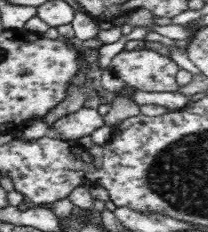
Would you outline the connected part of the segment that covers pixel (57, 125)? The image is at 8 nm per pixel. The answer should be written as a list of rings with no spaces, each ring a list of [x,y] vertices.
[[[83,107],[79,111],[57,118],[50,125],[49,132],[58,140],[76,141],[79,137],[90,135],[92,131],[103,125],[102,117],[95,107]]]

